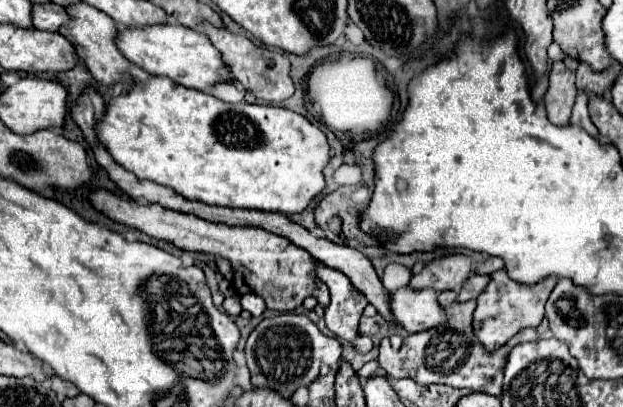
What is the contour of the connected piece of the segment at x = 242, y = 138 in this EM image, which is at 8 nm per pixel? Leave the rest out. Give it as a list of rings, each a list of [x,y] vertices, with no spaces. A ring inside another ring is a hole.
[[[151,77],[149,81],[141,83],[135,81],[133,87],[119,97],[113,97],[111,103],[107,105],[105,111],[105,119],[99,121],[99,141],[107,147],[107,151],[111,153],[111,157],[125,167],[127,171],[131,171],[137,179],[141,181],[153,181],[159,183],[163,187],[173,189],[177,195],[189,199],[189,201],[201,201],[207,205],[217,205],[217,207],[229,207],[229,209],[255,209],[255,211],[275,211],[275,213],[283,213],[283,215],[293,215],[293,213],[303,213],[309,203],[325,189],[325,175],[323,169],[329,165],[331,161],[331,147],[329,141],[325,137],[325,133],[315,127],[313,123],[309,123],[303,115],[293,113],[289,109],[283,107],[275,107],[275,105],[249,105],[249,103],[225,103],[209,93],[197,91],[197,89],[187,89],[183,85],[173,83],[171,79],[165,77]]]

